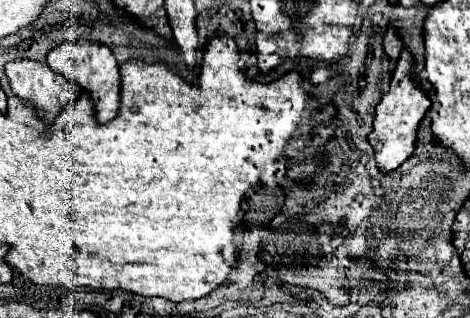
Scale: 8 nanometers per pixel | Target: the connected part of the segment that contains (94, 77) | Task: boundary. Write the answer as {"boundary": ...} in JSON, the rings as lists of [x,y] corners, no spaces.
{"boundary":[[[81,39],[75,43],[61,43],[47,55],[47,65],[67,79],[75,83],[75,87],[81,87],[83,91],[89,91],[95,101],[95,111],[99,121],[109,121],[119,111],[119,89],[121,89],[121,73],[119,63],[115,59],[113,49],[109,49],[103,43]]]}

